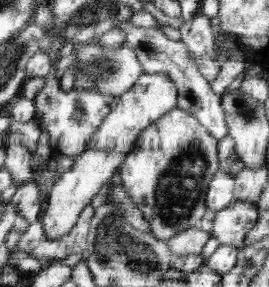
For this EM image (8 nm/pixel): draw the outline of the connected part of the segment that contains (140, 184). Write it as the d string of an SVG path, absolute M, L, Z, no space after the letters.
M178 107L154 121L136 139L136 145L124 159L121 183L136 207L143 213L142 217L150 224L150 231L158 239L168 241L178 232L200 227L201 220L208 210L205 204L206 192L214 174L219 169L217 150L218 140L202 126L194 115Z

